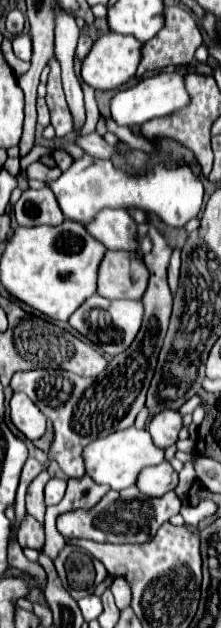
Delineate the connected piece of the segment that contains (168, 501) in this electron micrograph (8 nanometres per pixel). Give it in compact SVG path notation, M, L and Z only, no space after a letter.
M136 486L126 490L110 490L94 508L90 510L72 510L58 516L56 526L64 538L88 538L94 542L110 544L144 544L154 538L158 528L180 512L180 498L176 492L168 492L160 498L144 496Z

